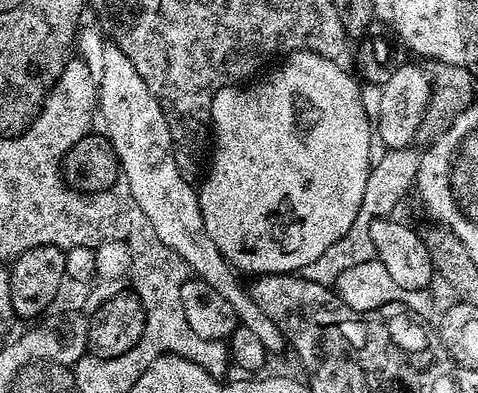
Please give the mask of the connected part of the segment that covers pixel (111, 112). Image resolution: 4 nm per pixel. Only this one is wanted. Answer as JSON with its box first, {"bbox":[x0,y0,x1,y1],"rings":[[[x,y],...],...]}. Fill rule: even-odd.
{"bbox":[78,18,287,355],"rings":[[[90,18],[86,20],[78,34],[78,48],[80,44],[81,57],[89,69],[96,70],[98,114],[102,116],[105,135],[120,164],[121,177],[128,184],[134,202],[146,215],[154,234],[153,239],[174,252],[197,279],[211,286],[216,294],[229,302],[237,323],[261,339],[269,355],[286,352],[287,340],[278,326],[259,309],[243,283],[238,282],[240,278],[235,269],[206,234],[199,195],[195,187],[182,178],[173,160],[169,128],[160,104],[150,95],[149,87],[121,48],[103,33],[98,23]]]}

